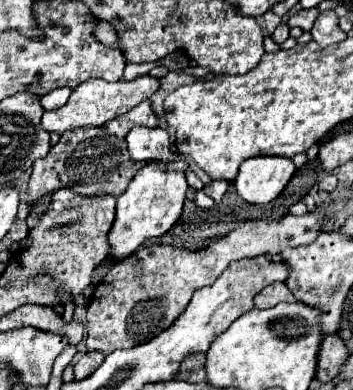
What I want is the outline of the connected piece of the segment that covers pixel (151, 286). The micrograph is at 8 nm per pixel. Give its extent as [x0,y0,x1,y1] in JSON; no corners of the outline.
[86,211,324,355]

